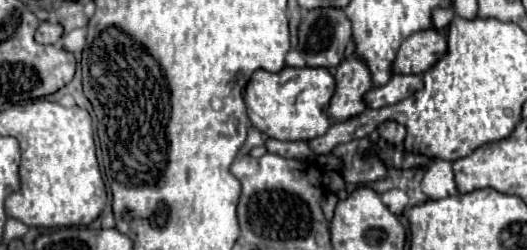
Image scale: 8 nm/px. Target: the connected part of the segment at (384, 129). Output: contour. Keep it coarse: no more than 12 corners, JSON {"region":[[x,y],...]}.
{"region":[[397,121],[379,125],[379,135],[391,145],[405,139],[405,127]]}

